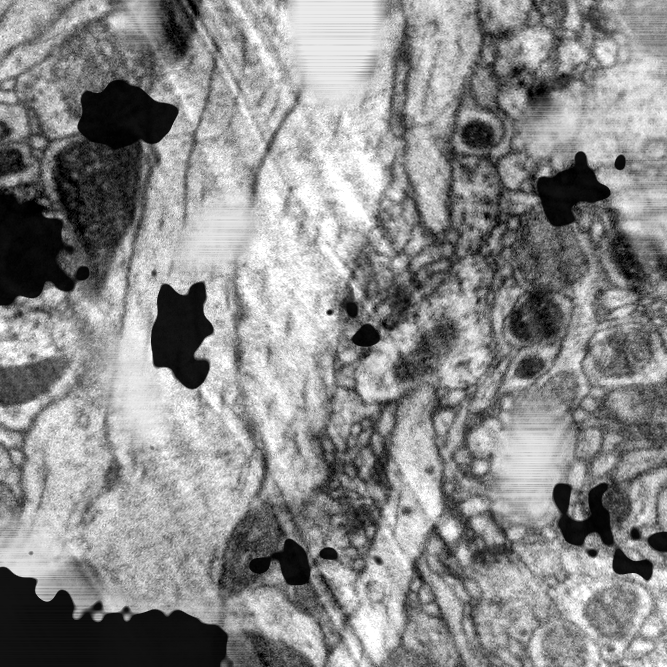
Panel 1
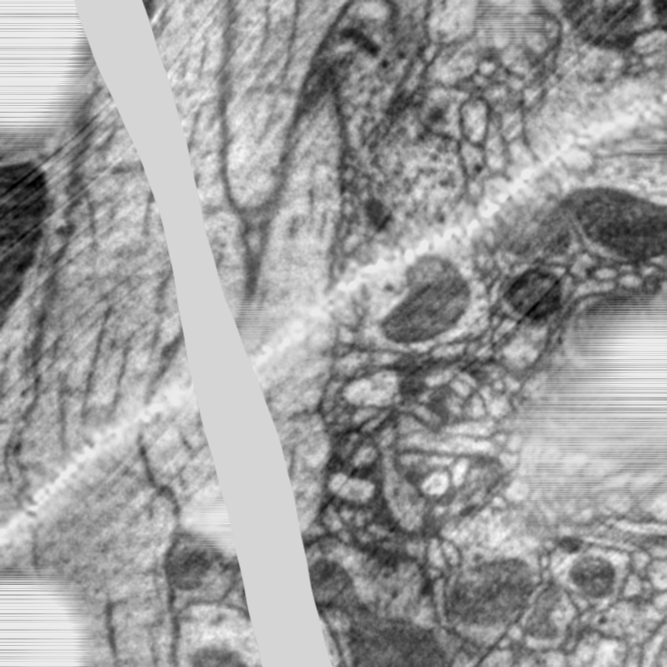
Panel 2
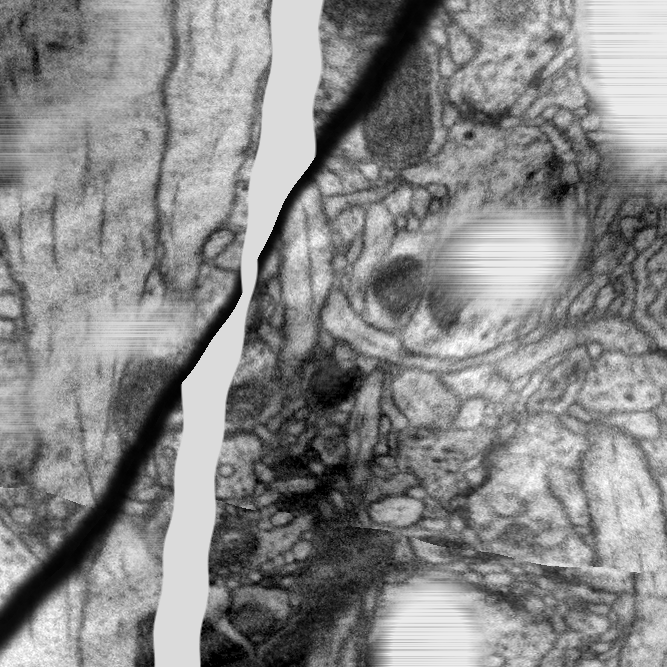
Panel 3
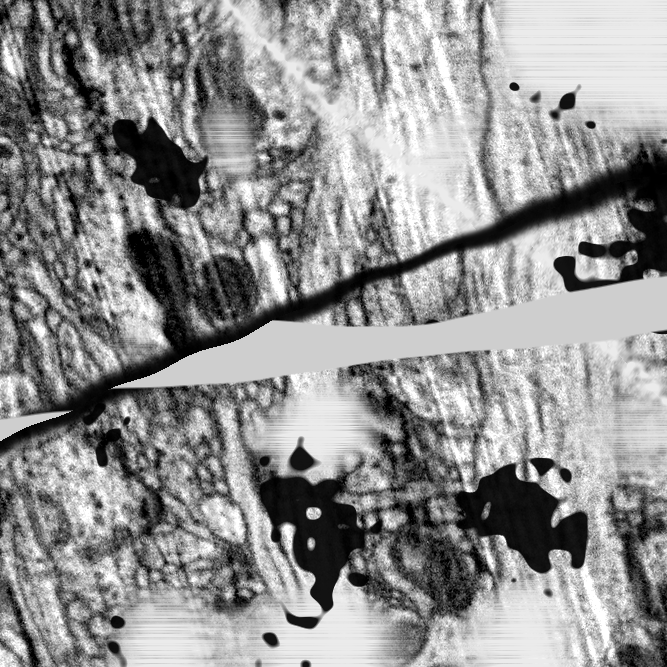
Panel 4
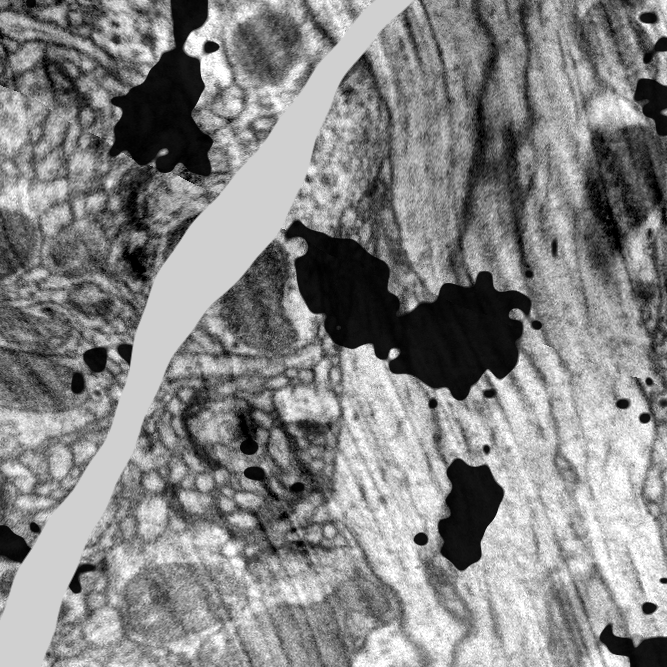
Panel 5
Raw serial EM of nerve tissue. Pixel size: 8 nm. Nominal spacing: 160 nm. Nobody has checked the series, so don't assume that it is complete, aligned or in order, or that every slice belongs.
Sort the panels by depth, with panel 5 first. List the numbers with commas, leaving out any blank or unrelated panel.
5, 2, 1, 4, 3

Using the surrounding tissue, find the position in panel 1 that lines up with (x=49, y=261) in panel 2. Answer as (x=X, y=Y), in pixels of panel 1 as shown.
(x=138, y=245)

